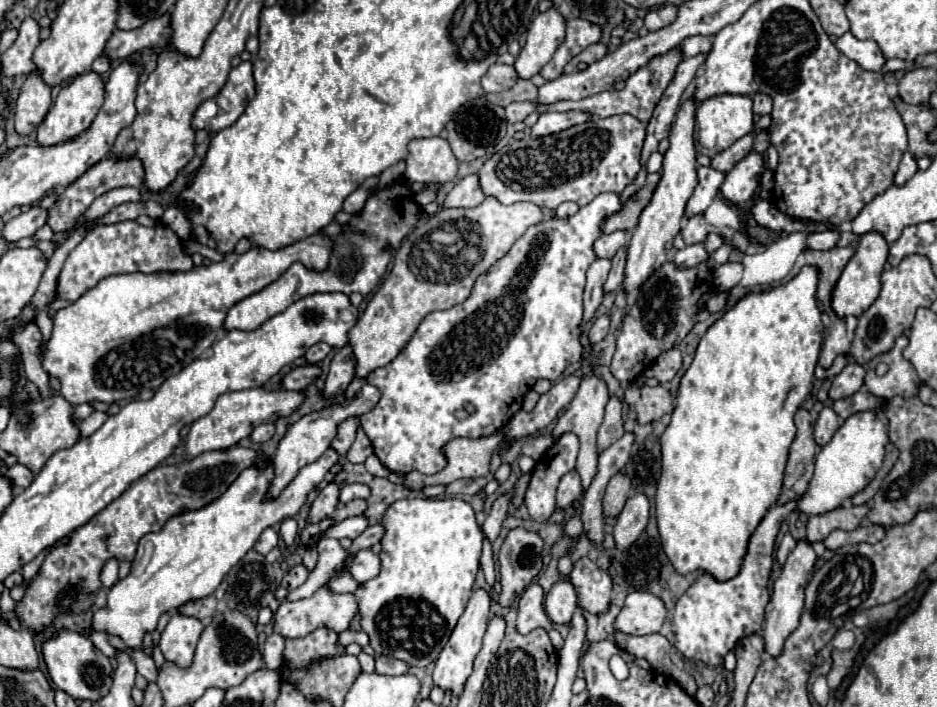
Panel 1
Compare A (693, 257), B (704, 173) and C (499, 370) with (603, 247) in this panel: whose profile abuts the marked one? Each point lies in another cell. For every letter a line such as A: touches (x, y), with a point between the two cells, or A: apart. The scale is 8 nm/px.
A: apart
B: apart
C: touches (593, 244)

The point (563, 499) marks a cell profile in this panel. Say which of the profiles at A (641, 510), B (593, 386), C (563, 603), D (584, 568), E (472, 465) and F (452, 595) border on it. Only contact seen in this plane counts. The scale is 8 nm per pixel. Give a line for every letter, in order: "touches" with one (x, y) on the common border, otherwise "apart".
A: apart
B: touches (580, 479)
C: apart
D: apart
E: apart
F: apart

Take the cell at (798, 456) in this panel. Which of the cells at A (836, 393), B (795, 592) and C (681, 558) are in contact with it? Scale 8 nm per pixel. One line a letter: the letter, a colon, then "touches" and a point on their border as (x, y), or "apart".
A: apart
B: apart
C: touches (789, 447)

